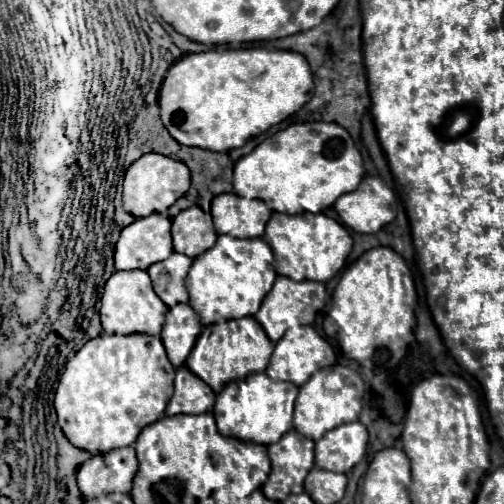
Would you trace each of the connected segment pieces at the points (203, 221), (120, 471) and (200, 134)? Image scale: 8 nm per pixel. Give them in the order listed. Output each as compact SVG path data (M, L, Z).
M190 207L180 211L172 219L172 241L174 241L174 251L188 255L188 257L198 257L202 251L210 249L216 243L216 231L212 225L210 213L204 213L200 207Z
M132 447L118 451L92 453L78 469L78 487L84 497L100 497L108 493L128 493L132 489L132 477L138 469L136 453Z
M228 49L190 53L178 59L162 81L158 105L168 133L186 147L230 151L294 115L312 95L306 57L278 49Z

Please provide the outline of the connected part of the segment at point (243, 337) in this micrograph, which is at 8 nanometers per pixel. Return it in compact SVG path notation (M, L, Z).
M242 317L242 319L230 319L218 325L208 325L198 335L188 359L186 367L194 371L206 385L210 385L216 393L220 393L230 381L242 379L250 373L264 371L268 365L268 359L274 351L274 343L266 339L266 333L262 331L262 325L254 317Z

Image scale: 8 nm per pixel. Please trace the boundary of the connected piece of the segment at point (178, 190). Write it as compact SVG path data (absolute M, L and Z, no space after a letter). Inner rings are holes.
M148 153L130 165L124 177L124 209L134 217L148 217L150 213L166 213L190 187L190 169L176 159Z

